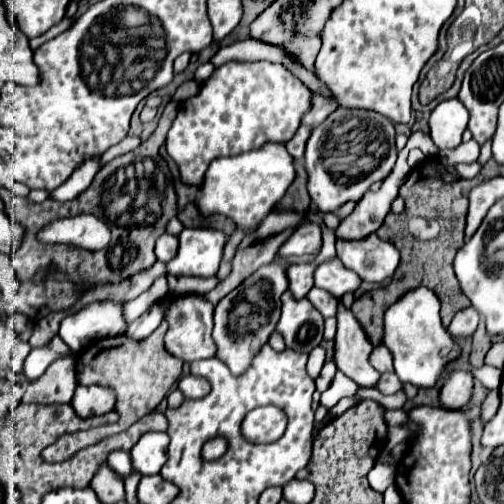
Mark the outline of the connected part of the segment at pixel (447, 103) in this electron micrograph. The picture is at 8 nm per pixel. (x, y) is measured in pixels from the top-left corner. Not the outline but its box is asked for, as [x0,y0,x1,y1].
[429,98,469,150]

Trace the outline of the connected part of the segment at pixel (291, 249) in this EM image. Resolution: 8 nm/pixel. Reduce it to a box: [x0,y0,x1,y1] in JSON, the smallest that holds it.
[277,222,321,258]

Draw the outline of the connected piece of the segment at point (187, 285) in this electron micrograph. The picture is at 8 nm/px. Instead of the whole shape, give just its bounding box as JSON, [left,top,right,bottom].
[167,274,219,296]

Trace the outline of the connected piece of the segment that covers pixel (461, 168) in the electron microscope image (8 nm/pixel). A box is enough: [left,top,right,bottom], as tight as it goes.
[456,160,482,179]

